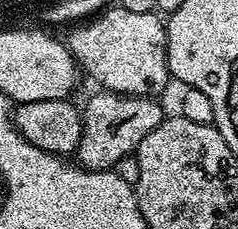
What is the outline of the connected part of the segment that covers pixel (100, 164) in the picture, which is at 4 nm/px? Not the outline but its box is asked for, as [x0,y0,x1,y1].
[75,91,163,171]

